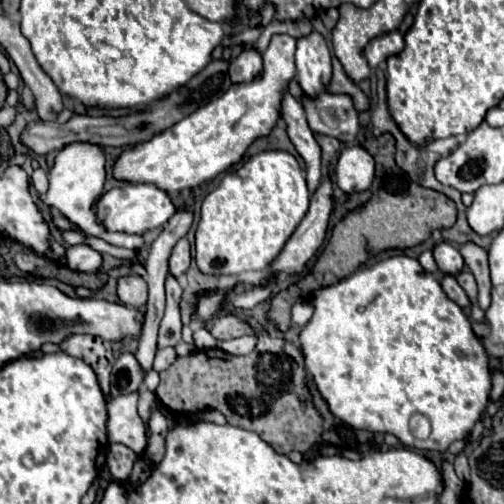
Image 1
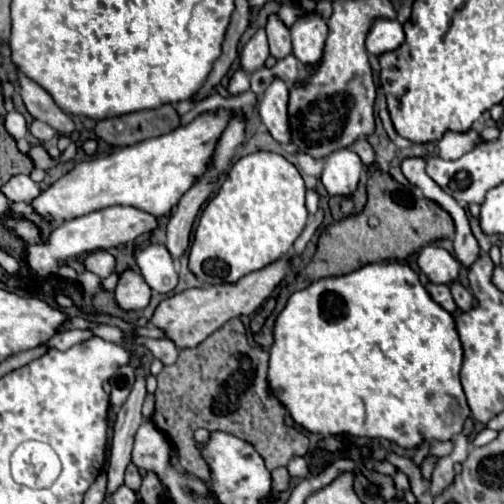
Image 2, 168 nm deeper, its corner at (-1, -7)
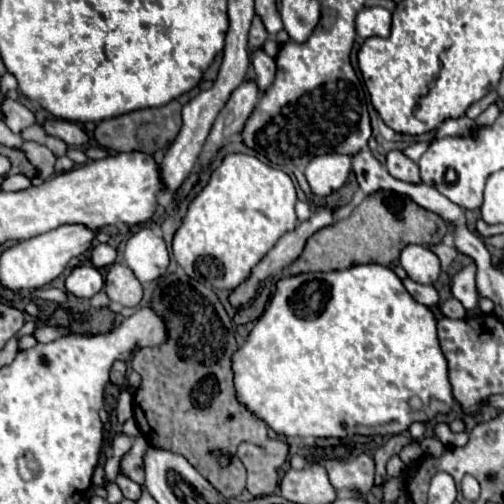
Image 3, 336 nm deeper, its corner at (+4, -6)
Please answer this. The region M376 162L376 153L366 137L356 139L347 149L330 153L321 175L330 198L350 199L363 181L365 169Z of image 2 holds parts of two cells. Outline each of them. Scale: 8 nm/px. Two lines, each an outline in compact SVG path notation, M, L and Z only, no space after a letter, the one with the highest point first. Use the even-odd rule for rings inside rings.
M360 137L348 147L349 150L352 150L352 152L355 152L355 154L358 154L358 157L361 158L362 163L365 164L365 167L371 167L374 165L374 163L377 162L376 153L373 149L373 146L371 146L370 143L368 143L366 137Z
M339 149L323 162L321 181L330 198L350 199L363 181L365 164L352 150Z

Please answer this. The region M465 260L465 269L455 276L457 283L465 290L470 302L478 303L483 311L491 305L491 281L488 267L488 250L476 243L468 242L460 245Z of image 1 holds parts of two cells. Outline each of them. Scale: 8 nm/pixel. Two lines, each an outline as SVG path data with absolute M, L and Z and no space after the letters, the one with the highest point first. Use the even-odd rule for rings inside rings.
M468 242L460 245L458 251L461 252L463 260L465 260L465 269L470 270L470 273L473 273L475 277L478 288L478 304L485 311L491 305L488 250L479 247L476 243Z
M464 269L461 273L458 273L455 276L457 283L465 290L467 298L470 299L470 302L478 303L478 288L477 282L475 282L475 277L473 273L470 273L470 270Z

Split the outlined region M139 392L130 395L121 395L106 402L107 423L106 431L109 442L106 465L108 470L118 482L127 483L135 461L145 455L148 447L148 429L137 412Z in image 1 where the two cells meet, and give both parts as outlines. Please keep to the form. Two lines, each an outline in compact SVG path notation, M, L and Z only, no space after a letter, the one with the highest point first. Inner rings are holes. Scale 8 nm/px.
M134 392L106 402L106 431L109 444L123 444L141 458L148 447L148 429L137 412L139 395Z
M109 444L106 465L118 482L127 483L135 461L140 457L123 444Z

